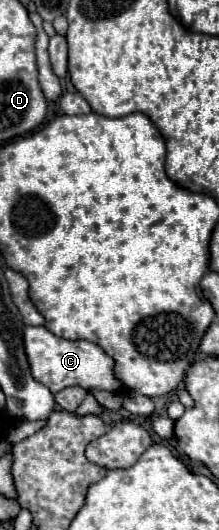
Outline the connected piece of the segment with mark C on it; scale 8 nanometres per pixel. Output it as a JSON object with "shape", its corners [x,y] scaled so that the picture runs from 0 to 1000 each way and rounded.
{"shape":[[[114,617],[114,662],[142,689],[151,711],[224,730],[233,742],[269,742],[279,734],[361,726],[397,738],[498,738],[562,745],[571,726],[525,708],[525,677],[489,670],[452,651],[416,643],[315,643],[288,636],[242,632],[215,617]]]}

